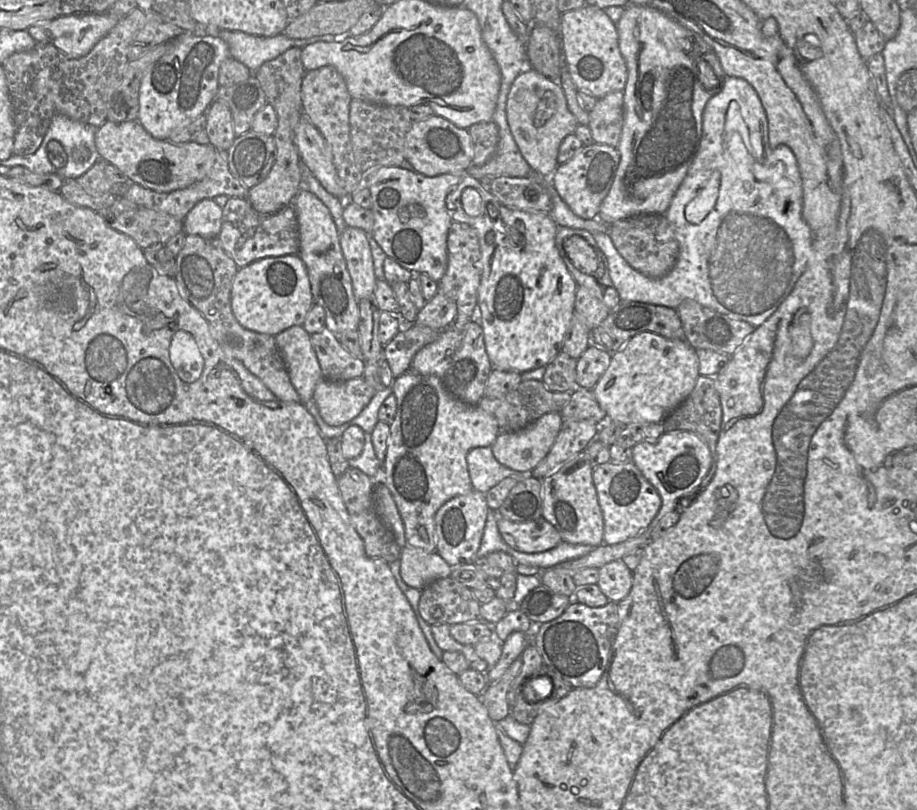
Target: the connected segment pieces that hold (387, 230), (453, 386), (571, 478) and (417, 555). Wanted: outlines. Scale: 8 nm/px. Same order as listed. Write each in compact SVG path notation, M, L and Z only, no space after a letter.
M379 166L364 171L362 185L370 190L374 223L370 238L402 267L413 273L423 273L437 282L447 268L447 238L451 224L445 200L465 173L425 176L400 166Z
M471 320L445 373L446 388L459 401L477 406L485 396L486 381L493 368L485 348L483 328Z
M581 451L542 479L542 518L553 525L559 533L562 542L593 547L603 544L604 521L597 491L593 483L593 471L594 467L591 465L586 451Z
M406 545L402 548L399 561L400 576L403 582L408 586L420 590L440 578L448 577L453 569L453 567L449 565L436 551L426 552L422 548L410 545Z

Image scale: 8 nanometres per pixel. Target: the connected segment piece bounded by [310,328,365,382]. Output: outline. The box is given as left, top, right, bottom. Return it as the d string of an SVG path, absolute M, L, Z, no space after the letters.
M327 328L312 334L310 341L323 379L343 382L363 375L365 362L348 352L339 342L336 334Z

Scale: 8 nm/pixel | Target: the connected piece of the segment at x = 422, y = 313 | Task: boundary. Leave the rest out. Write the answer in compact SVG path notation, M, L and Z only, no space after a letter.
M442 293L427 301L419 310L412 324L428 326L436 330L448 327L457 315L456 302Z

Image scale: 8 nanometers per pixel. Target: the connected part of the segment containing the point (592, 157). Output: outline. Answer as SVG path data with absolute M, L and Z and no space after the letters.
M594 143L584 145L569 161L558 165L551 175L554 188L578 216L597 219L600 206L607 196L620 162L617 147Z

